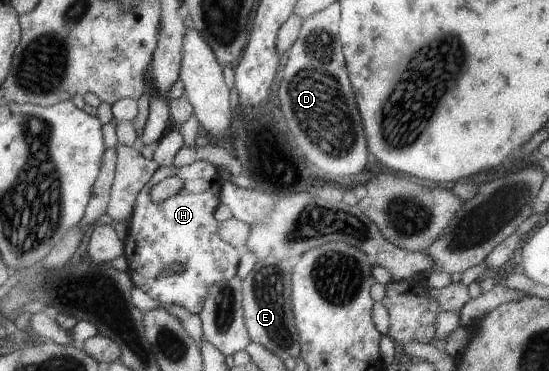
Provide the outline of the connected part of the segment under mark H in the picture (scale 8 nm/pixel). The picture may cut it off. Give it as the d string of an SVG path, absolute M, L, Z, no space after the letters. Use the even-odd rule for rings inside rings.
M193 161L187 166L177 168L172 164L169 166L159 166L151 175L146 185L139 189L132 211L128 219L128 229L123 243L123 256L127 260L127 273L135 288L143 291L151 300L157 301L161 306L177 305L185 312L198 315L201 312L201 305L206 295L209 284L215 283L219 279L229 279L235 276L240 250L230 247L227 243L219 240L216 233L218 222L213 218L213 214L220 203L220 188L223 179L219 177L217 169L207 161ZM176 175L183 182L183 187L176 195L156 203L149 198L149 189L167 176ZM173 262L183 265L183 271L170 274L165 277L156 275L161 269Z

